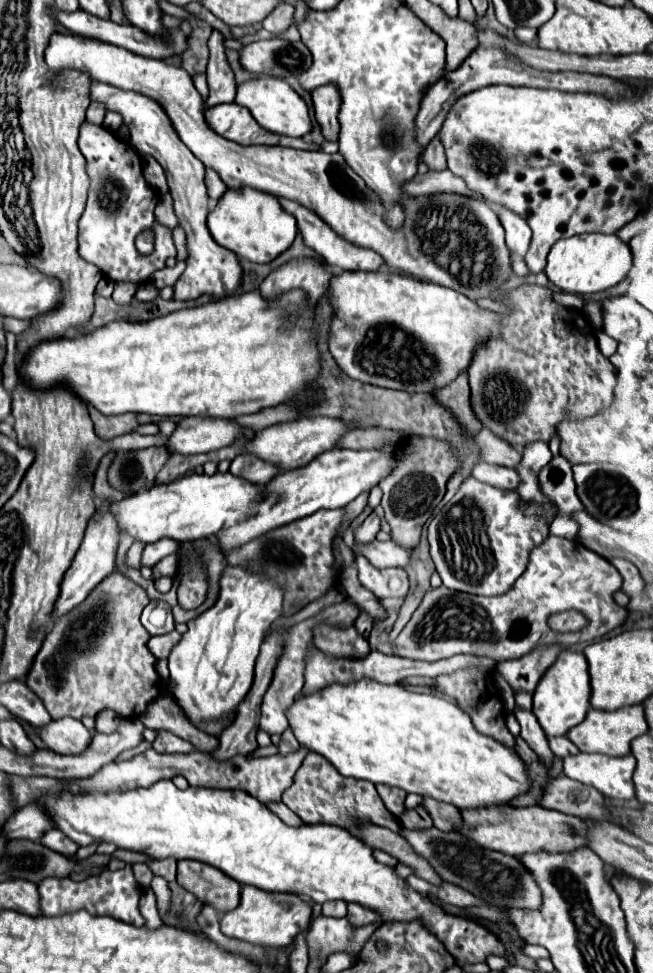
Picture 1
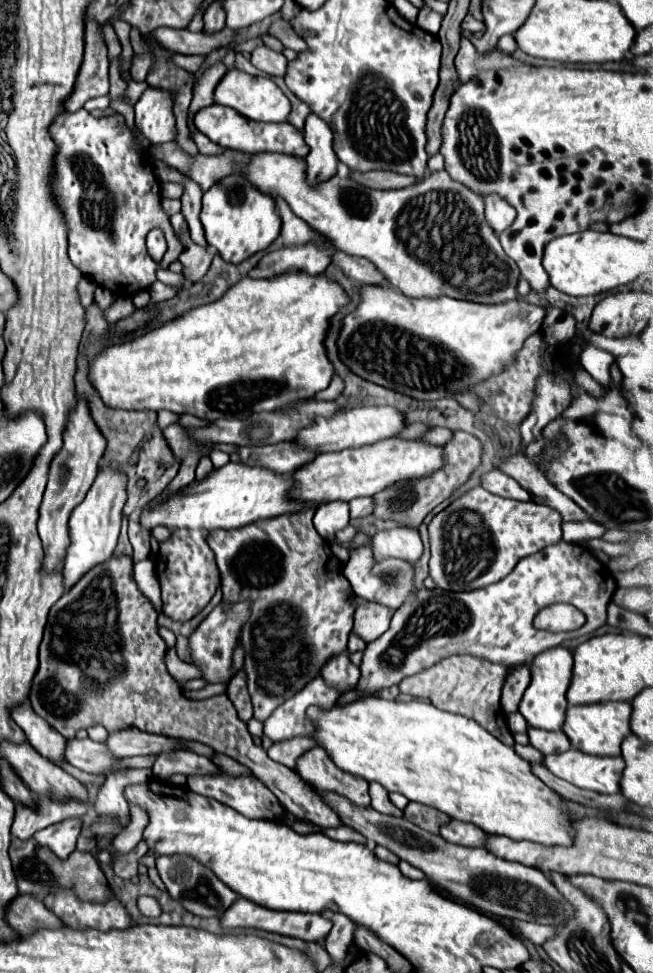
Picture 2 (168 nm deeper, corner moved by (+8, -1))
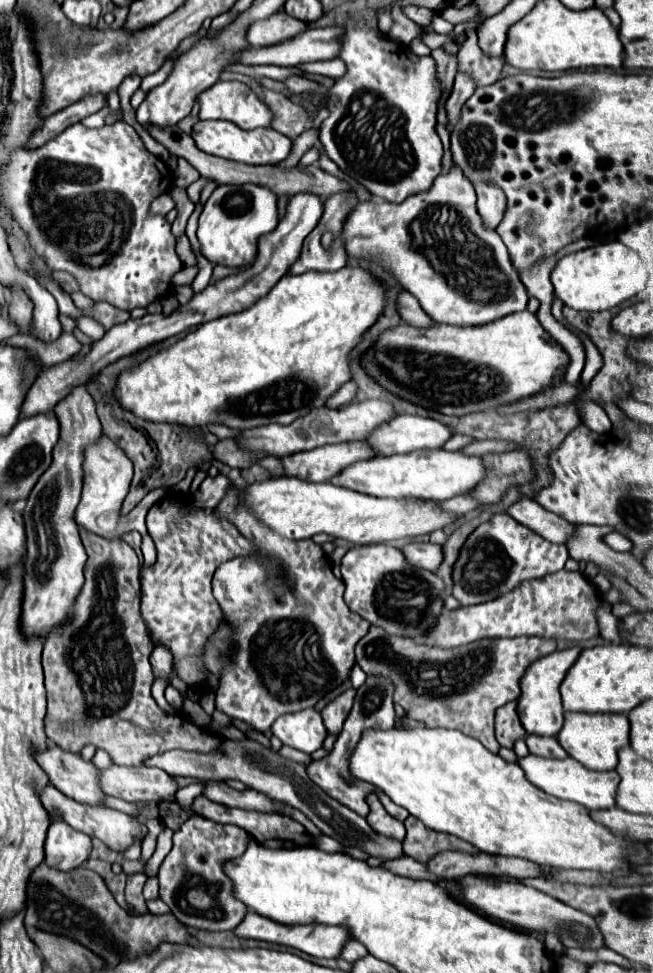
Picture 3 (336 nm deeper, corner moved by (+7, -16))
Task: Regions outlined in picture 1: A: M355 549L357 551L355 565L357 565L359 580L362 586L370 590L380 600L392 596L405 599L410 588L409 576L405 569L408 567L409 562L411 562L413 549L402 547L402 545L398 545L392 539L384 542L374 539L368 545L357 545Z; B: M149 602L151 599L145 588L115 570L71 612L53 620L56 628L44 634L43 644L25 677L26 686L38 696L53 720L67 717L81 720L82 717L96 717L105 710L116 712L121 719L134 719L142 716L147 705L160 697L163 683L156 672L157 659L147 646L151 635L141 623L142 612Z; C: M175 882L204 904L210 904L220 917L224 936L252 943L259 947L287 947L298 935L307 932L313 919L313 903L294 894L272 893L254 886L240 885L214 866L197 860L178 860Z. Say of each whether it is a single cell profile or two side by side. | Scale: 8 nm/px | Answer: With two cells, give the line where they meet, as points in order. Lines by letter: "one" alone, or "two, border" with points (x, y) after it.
A: two, border (357, 555), (362, 554), (374, 566), (379, 568), (396, 566), (404, 569)
B: one
C: two, border (241, 885), (238, 902), (220, 918)

